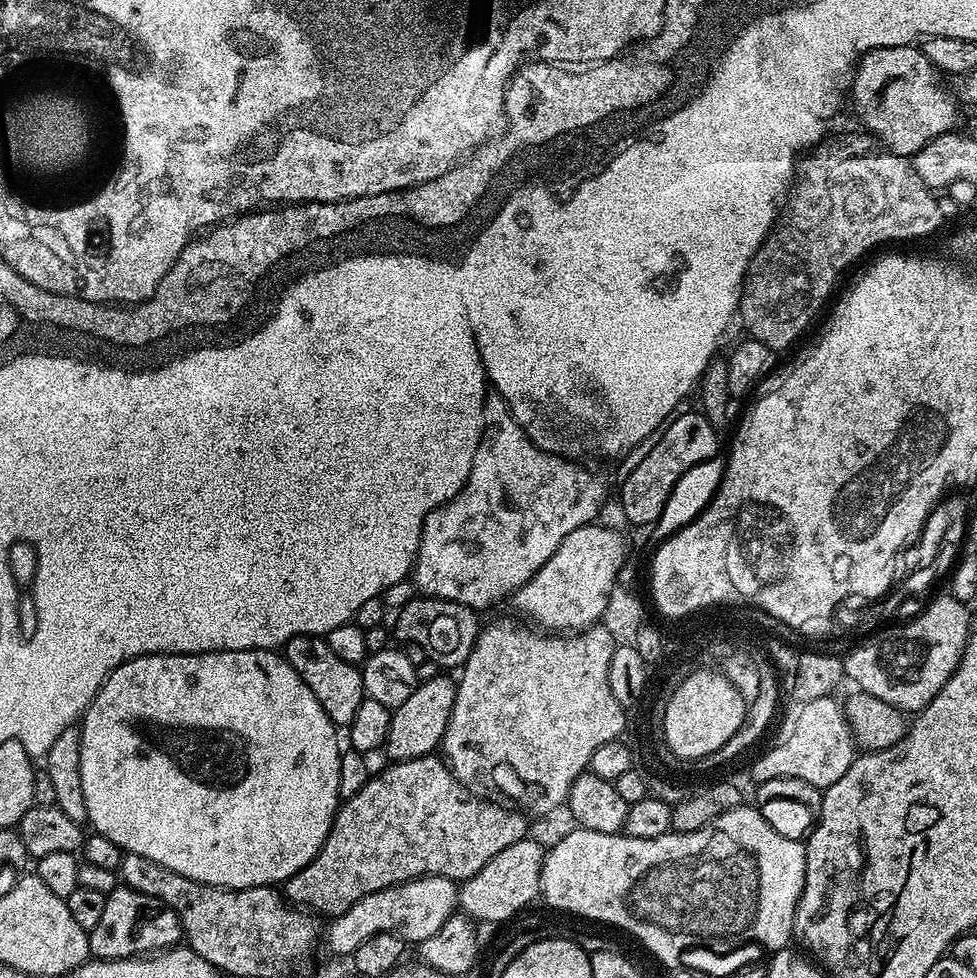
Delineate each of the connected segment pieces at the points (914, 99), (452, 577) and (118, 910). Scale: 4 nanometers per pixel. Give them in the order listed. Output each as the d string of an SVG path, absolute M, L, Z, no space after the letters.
M908 42L895 43L892 48L879 48L860 57L854 68L850 97L852 96L852 104L856 107L857 114L864 119L865 126L869 128L865 129L874 134L875 139L895 156L911 158L934 138L957 127L956 119L959 118L961 109L955 95L949 89L948 92L944 89L940 79L941 73L930 62L930 58L920 52L919 47Z
M495 390L489 391L488 395L484 397L484 433L480 436L480 445L474 454L470 478L464 484L464 489L449 504L437 508L435 512L428 515L424 523L424 530L420 535L420 549L416 555L416 564L412 567L410 573L411 583L416 583L417 593L425 596L436 596L440 600L453 600L459 604L465 604L467 608L473 610L488 608L491 604L498 603L499 600L507 601L513 592L517 592L522 585L534 576L541 566L549 561L549 558L553 556L555 550L558 550L558 546L562 544L562 539L566 538L566 535L580 529L583 525L593 523L599 517L597 514L602 508L605 496L606 488L596 475L584 469L583 465L567 457L554 455L538 448L524 433L523 427L512 415L503 397Z
M123 886L107 893L102 919L88 932L91 955L98 960L125 960L131 956L155 954L179 945L181 940L180 919L170 906L158 898L150 898Z

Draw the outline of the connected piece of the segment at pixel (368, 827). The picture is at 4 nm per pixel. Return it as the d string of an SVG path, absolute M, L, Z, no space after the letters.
M439 755L397 760L387 766L389 768L385 772L377 776L375 773L366 786L354 794L354 798L343 801L337 808L324 849L302 871L284 881L282 892L287 903L331 918L350 910L350 906L366 898L366 894L374 894L395 884L405 884L419 876L445 876L463 882L478 874L478 870L482 870L494 854L502 854L506 846L514 846L529 835L530 824L528 820L524 821L526 816L523 811L503 808L500 804L491 804L475 796L472 793L475 791L469 785L461 784Z

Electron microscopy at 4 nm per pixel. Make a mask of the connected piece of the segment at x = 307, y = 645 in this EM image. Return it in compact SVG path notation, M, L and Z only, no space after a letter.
M295 636L286 641L282 646L282 655L294 670L314 690L314 698L322 702L322 710L337 726L347 726L354 722L354 714L358 714L358 706L366 699L364 683L360 677L361 669L350 662L342 662L334 650L330 650L324 636Z

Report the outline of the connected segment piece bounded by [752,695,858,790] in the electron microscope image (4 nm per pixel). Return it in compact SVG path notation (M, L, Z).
M835 695L823 696L799 705L800 713L796 716L792 733L781 744L774 745L769 752L762 753L753 762L752 776L757 785L770 782L774 778L798 778L823 790L838 782L838 778L842 778L842 774L850 770L858 749L852 738L852 728L844 714L844 704L836 699Z

